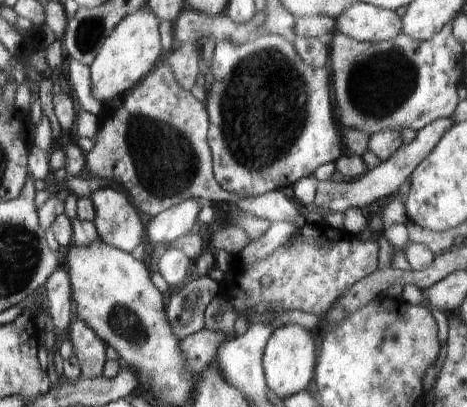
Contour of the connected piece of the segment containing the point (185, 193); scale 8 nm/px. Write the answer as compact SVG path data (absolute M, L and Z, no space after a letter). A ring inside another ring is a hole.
M165 62L163 65L159 65L155 71L151 71L122 96L121 107L114 110L107 109L106 113L107 117L102 123L101 129L98 130L93 148L85 153L86 173L83 177L100 177L114 181L123 187L136 209L143 211L149 217L155 217L158 213L171 209L174 205L179 205L181 201L196 199L198 202L209 200L211 203L233 203L250 214L260 212L260 216L270 221L271 224L285 221L285 223L295 225L296 228L307 225L302 207L295 199L287 198L281 190L270 191L252 199L246 199L243 196L239 202L239 194L225 191L217 183L212 171L213 157L207 139L209 115L206 106L197 101L190 90L186 90L177 83L169 63Z

